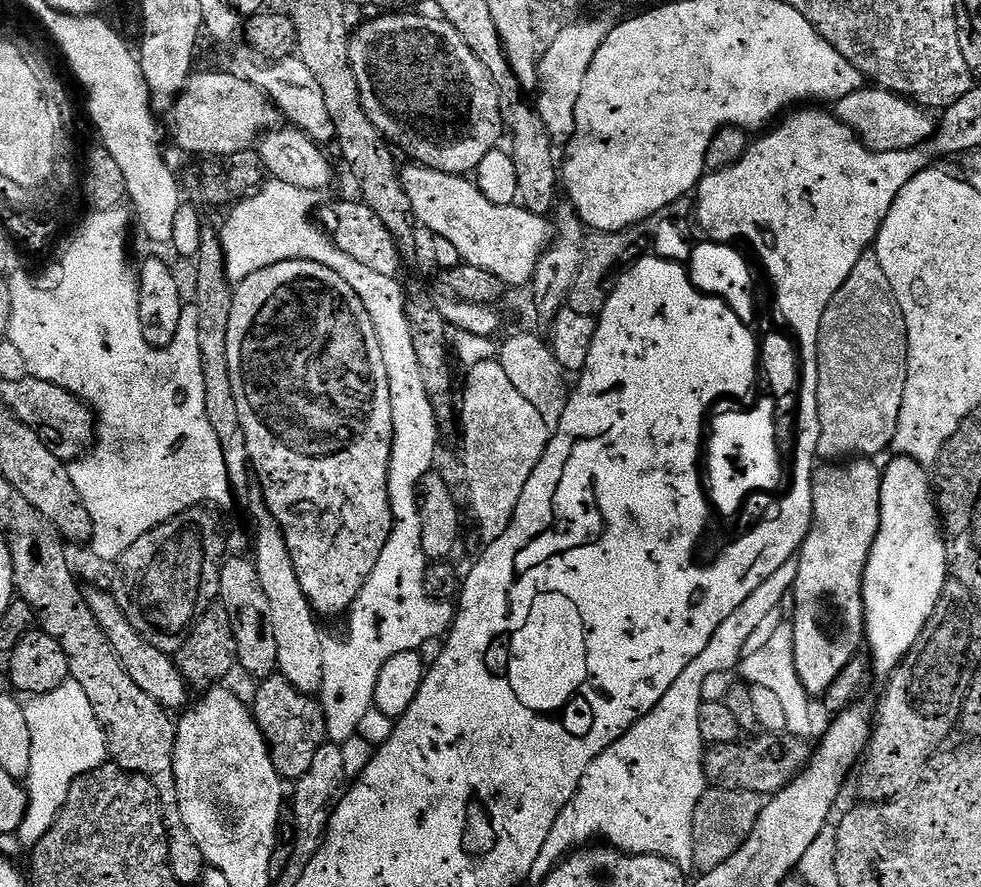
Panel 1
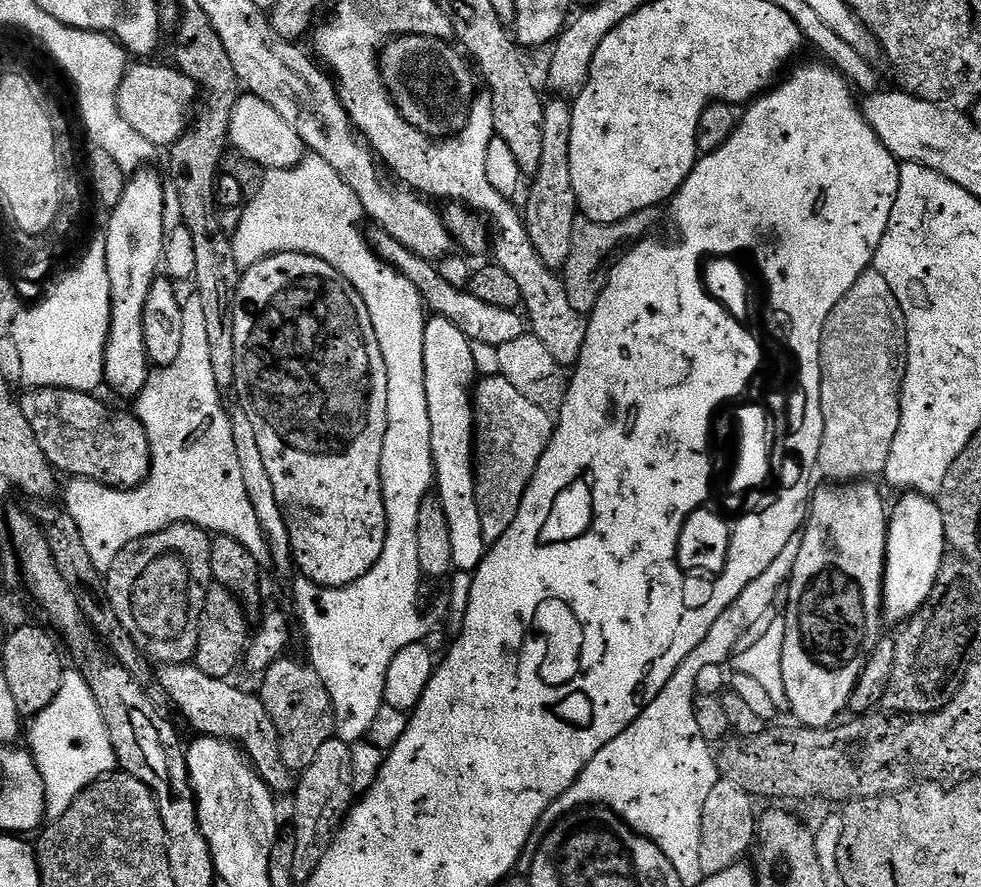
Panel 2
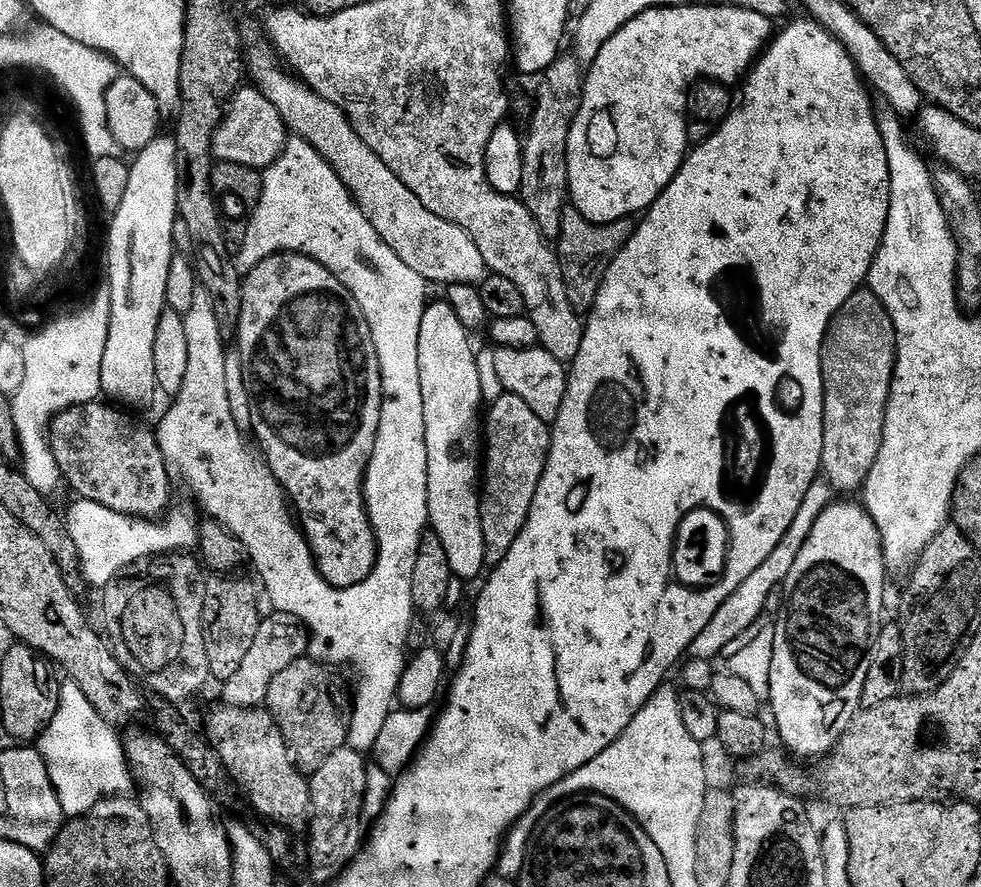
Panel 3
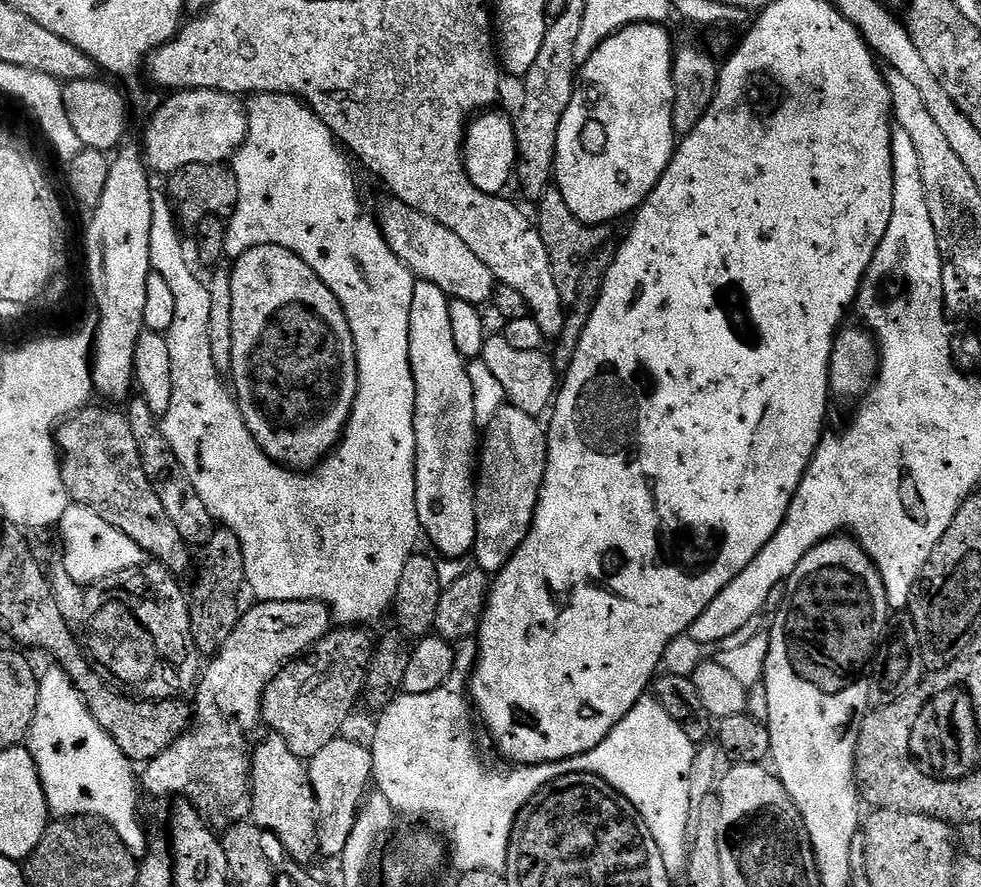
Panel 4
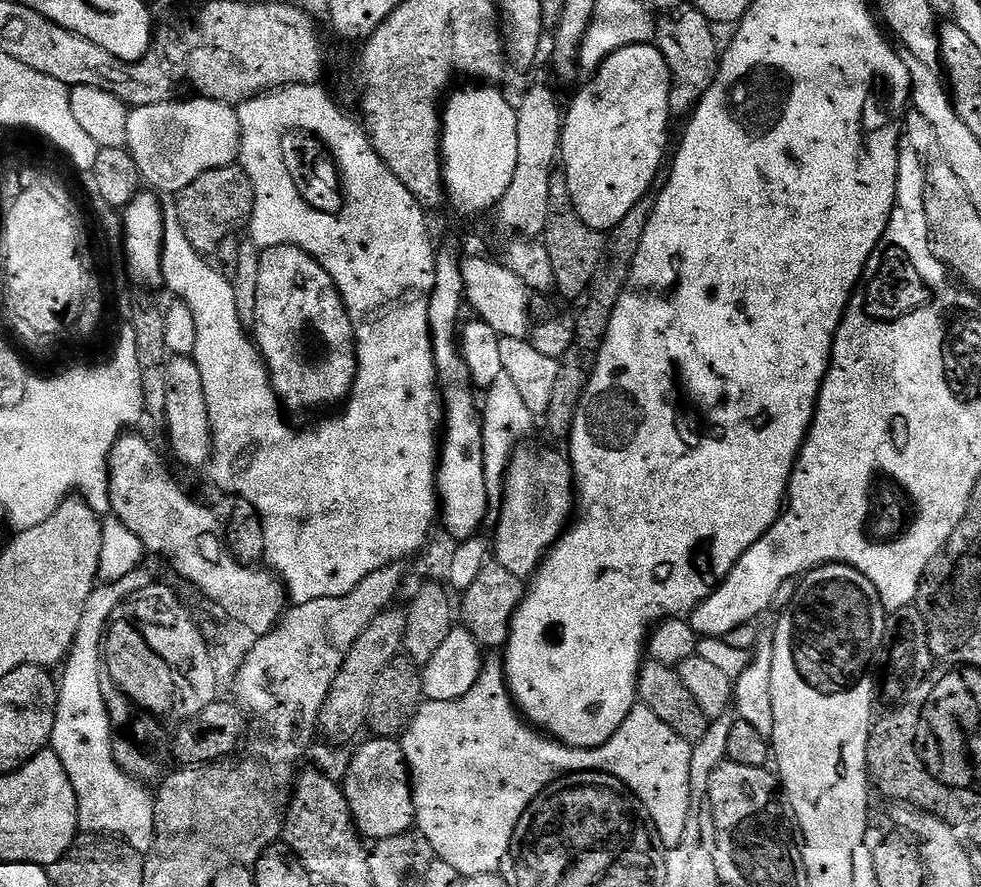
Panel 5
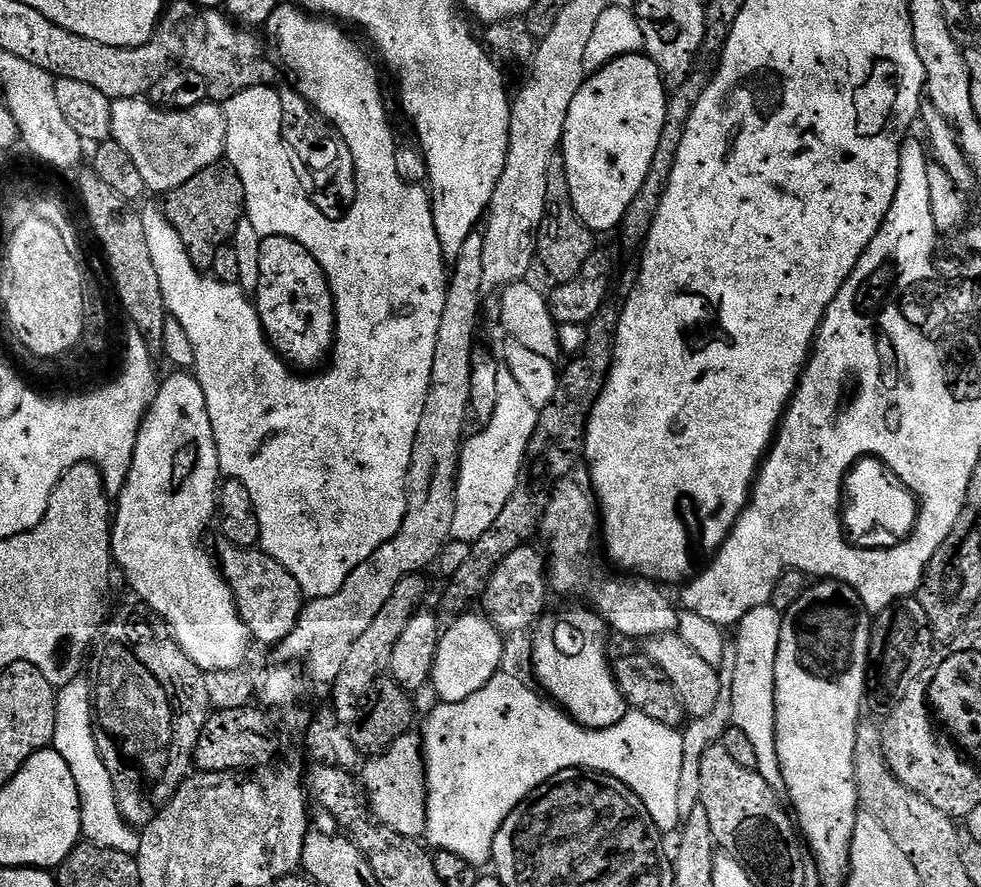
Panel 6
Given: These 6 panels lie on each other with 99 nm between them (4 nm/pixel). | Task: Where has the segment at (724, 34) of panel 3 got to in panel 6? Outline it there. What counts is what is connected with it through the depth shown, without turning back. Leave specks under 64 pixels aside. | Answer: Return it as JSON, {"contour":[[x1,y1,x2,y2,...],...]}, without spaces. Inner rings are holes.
{"contour":[[647,54,611,60,605,68,591,73,578,94,574,94,570,114,566,114,562,155,574,210,594,234,619,229,630,202,634,202,638,190,642,190,642,182,646,182,646,174,650,174,650,162,654,162,654,150,658,150,658,138,662,138,669,95,664,77]]}

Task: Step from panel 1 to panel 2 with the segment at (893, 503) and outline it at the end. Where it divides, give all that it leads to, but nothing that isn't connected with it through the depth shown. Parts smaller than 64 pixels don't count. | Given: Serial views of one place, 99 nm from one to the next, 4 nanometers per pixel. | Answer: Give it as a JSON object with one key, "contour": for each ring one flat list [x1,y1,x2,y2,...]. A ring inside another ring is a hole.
{"contour":[[905,491,888,518,884,559,882,616,885,621,907,622,934,590,945,553,944,523,939,503,918,492]]}

